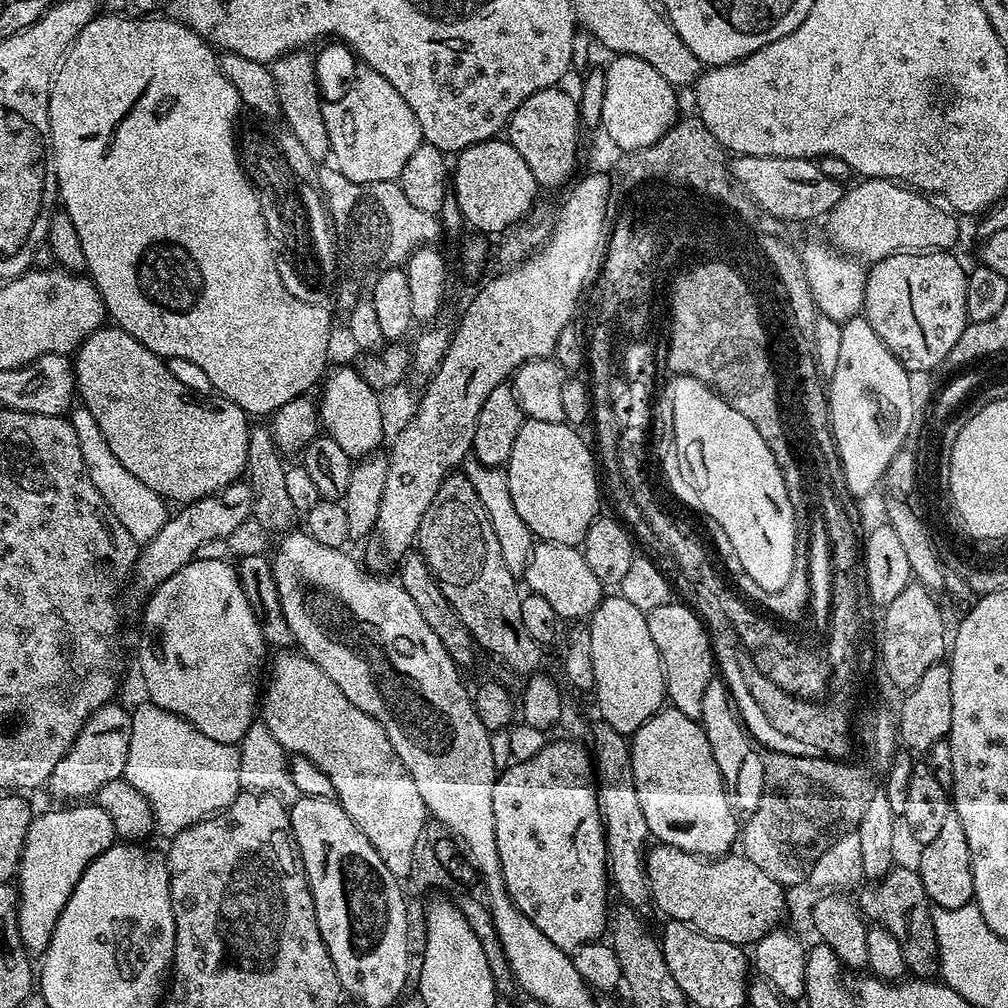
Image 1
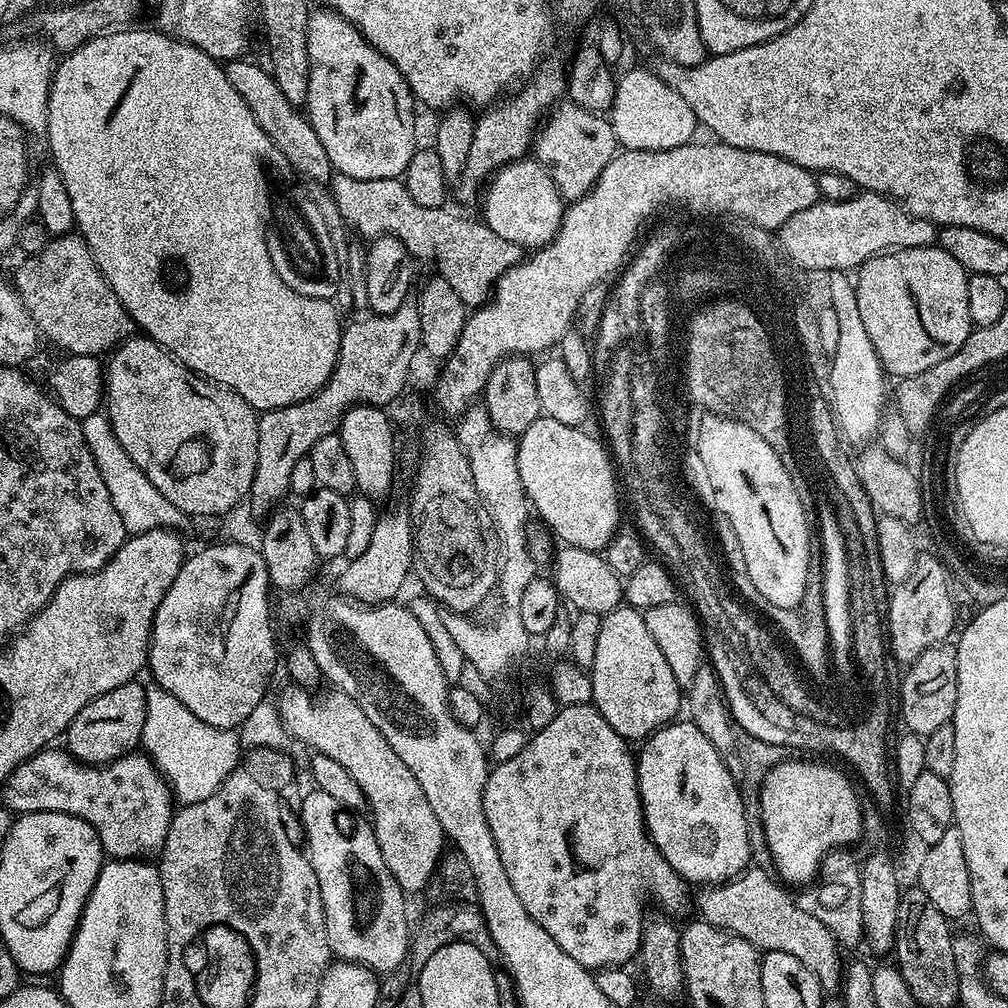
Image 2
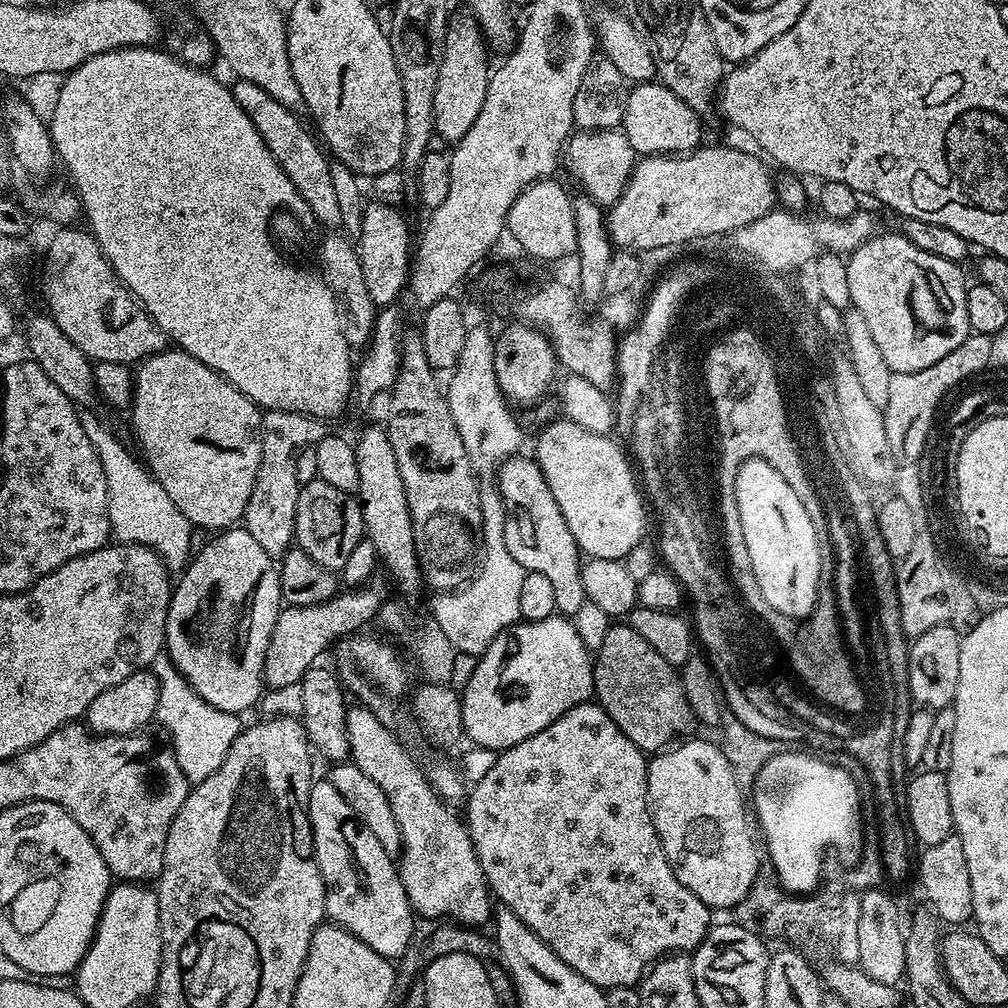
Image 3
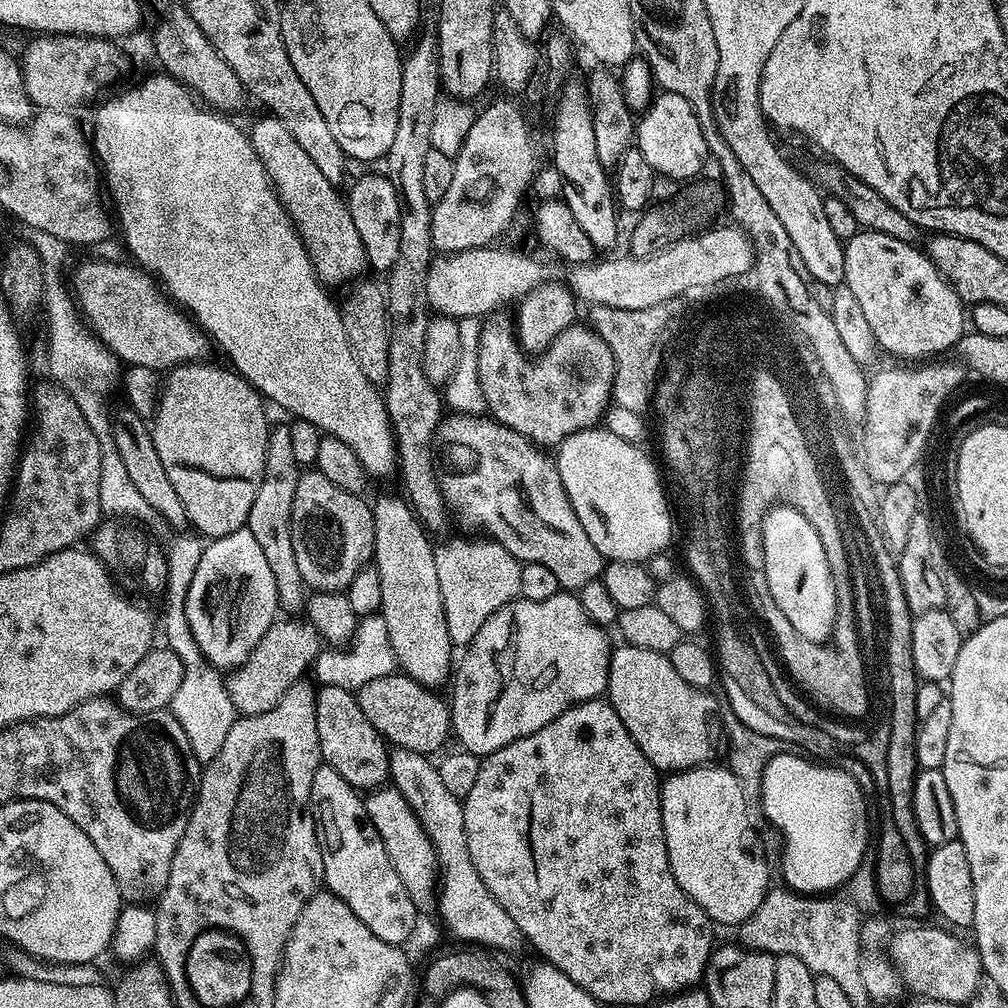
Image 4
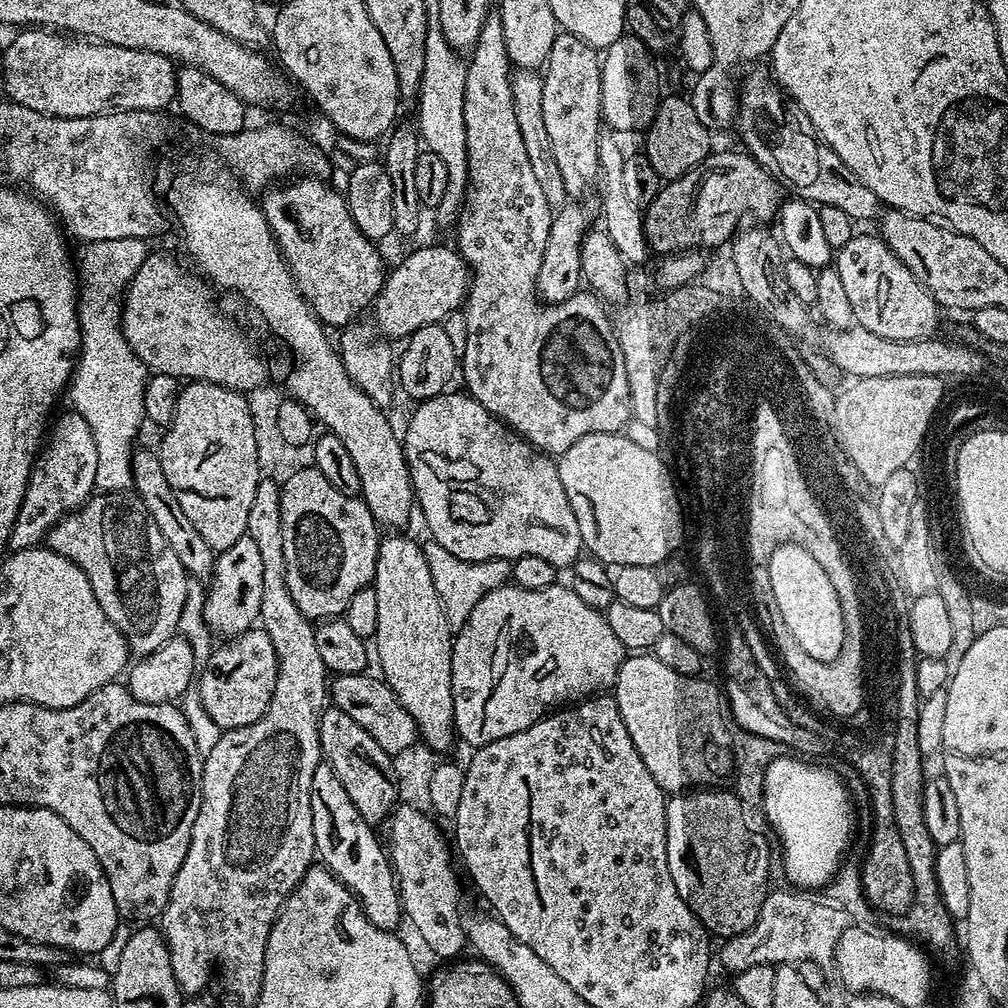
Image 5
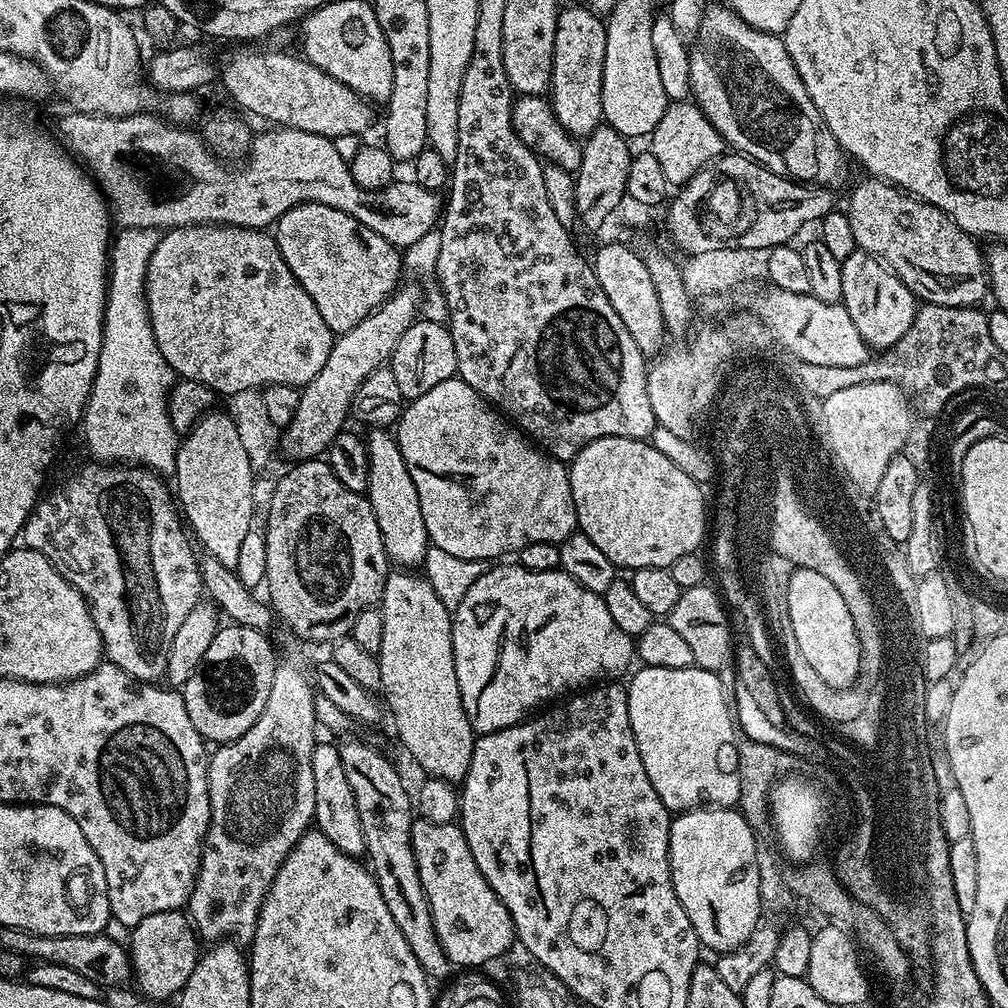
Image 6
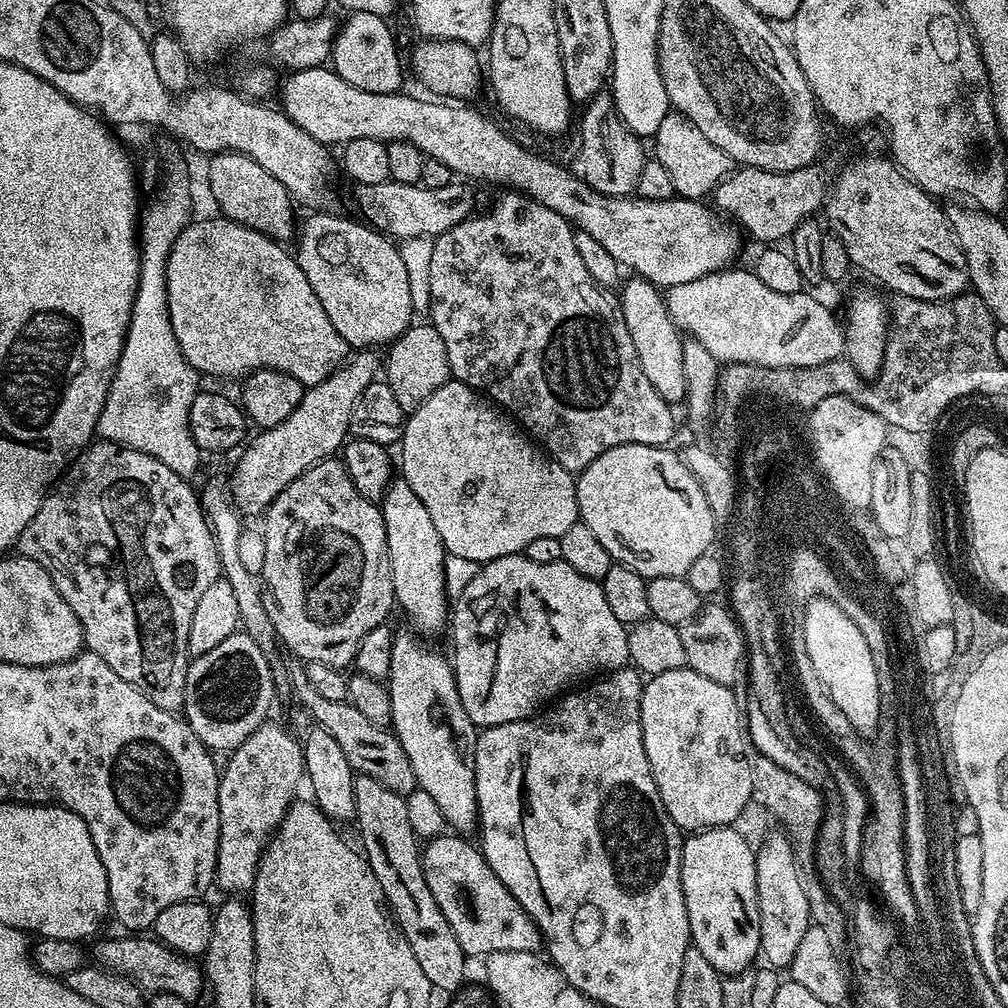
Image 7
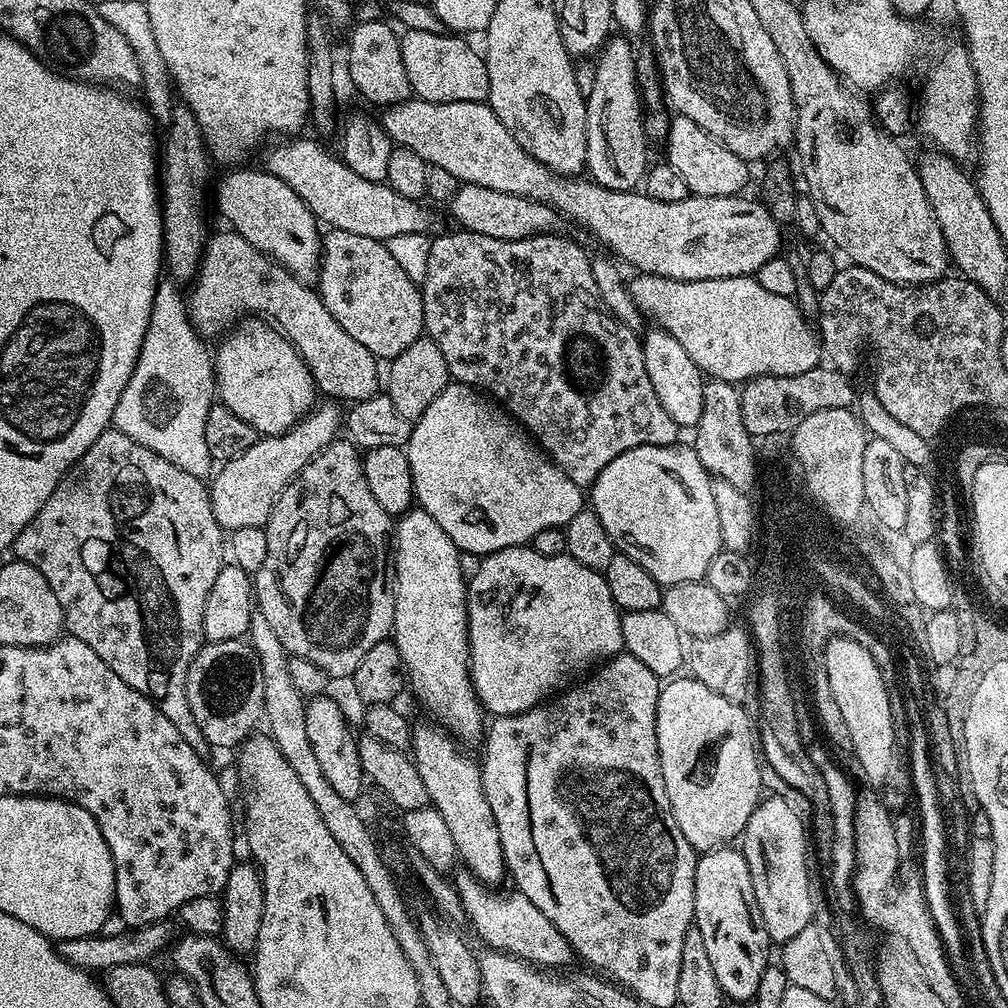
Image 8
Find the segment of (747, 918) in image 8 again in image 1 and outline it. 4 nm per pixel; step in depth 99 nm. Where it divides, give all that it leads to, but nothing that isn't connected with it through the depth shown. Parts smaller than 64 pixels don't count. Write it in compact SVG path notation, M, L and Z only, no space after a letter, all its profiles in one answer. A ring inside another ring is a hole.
M665 706L655 712L637 732L631 733L630 747L632 777L638 790L638 806L642 806L642 814L646 814L649 833L659 843L669 844L671 848L695 856L715 858L731 853L732 843L735 845L738 840L738 820L736 822L733 801L726 791L724 778L719 772L718 763L711 753L710 742L707 741L701 725L693 717L682 714L682 710Z

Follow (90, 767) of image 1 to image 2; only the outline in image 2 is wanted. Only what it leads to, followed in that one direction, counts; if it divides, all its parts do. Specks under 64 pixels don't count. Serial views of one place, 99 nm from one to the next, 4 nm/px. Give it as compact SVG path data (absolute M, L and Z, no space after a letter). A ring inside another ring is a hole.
M140 682L123 684L110 694L102 694L91 700L70 722L66 733L66 751L68 755L82 764L108 764L128 755L140 744L142 726L146 722L145 685Z

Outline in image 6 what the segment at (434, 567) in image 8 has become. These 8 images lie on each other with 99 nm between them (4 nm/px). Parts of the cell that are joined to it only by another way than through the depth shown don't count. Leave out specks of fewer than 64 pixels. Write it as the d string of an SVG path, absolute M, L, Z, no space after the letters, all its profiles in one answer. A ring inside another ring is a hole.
M372 428L369 433L366 443L370 474L366 495L374 510L374 518L378 522L378 530L382 534L389 561L401 569L412 570L423 565L424 556L430 547L426 522L422 522L418 490L414 490L414 478L410 478L410 470L406 470L406 458L402 458L402 450L395 435L383 428Z

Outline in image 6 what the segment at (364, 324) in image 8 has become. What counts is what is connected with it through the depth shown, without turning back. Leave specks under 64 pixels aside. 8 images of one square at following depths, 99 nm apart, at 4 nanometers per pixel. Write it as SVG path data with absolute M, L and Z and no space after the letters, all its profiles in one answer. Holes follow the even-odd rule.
M299 204L274 225L276 245L302 290L314 298L318 314L333 334L358 326L401 283L402 256L398 248L367 229L362 222L334 210L334 206Z

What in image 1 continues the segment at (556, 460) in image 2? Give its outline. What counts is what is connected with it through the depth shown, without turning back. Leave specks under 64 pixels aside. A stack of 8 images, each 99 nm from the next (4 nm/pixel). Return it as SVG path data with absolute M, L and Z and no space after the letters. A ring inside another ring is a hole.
M525 419L522 430L518 430L518 438L514 438L514 450L506 465L514 508L521 515L522 522L526 522L526 526L532 531L533 537L549 544L583 545L584 536L599 513L596 511L600 508L602 484L600 480L596 481L598 460L592 457L587 442L578 433L580 432L567 422L559 424Z

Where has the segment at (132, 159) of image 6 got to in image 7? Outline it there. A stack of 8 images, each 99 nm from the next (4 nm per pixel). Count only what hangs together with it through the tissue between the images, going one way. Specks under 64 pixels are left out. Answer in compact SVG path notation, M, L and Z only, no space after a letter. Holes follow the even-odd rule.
M391 178L382 183L356 184L356 206L361 212L359 215L371 227L393 239L435 238L473 213L472 194L462 184L465 183L453 180L446 186L426 187L420 183L400 183Z

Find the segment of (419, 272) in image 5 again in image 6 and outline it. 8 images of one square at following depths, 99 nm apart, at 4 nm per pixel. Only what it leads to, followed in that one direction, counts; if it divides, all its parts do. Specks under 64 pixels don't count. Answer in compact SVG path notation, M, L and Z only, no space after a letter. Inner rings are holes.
M401 285L358 326L339 333L333 339L326 366L322 366L312 381L300 389L298 410L282 432L282 452L293 456L291 459L296 462L314 460L327 453L330 442L345 431L344 419L353 411L358 386L391 359L398 339L415 323L419 303L420 293L412 286Z

